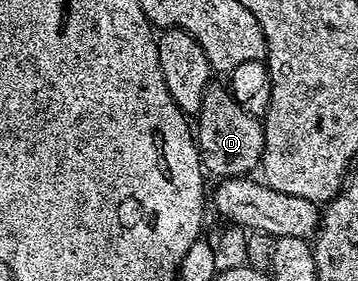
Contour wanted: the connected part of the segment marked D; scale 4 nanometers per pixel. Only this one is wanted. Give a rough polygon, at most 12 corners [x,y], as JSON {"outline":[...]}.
{"outline":[[219,81],[193,123],[199,162],[220,180],[260,166],[265,133]]}

